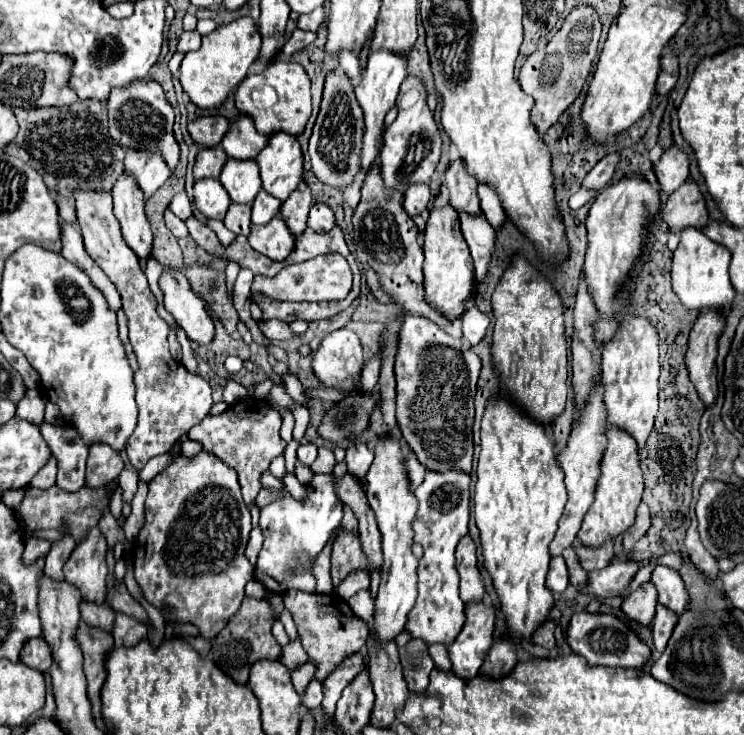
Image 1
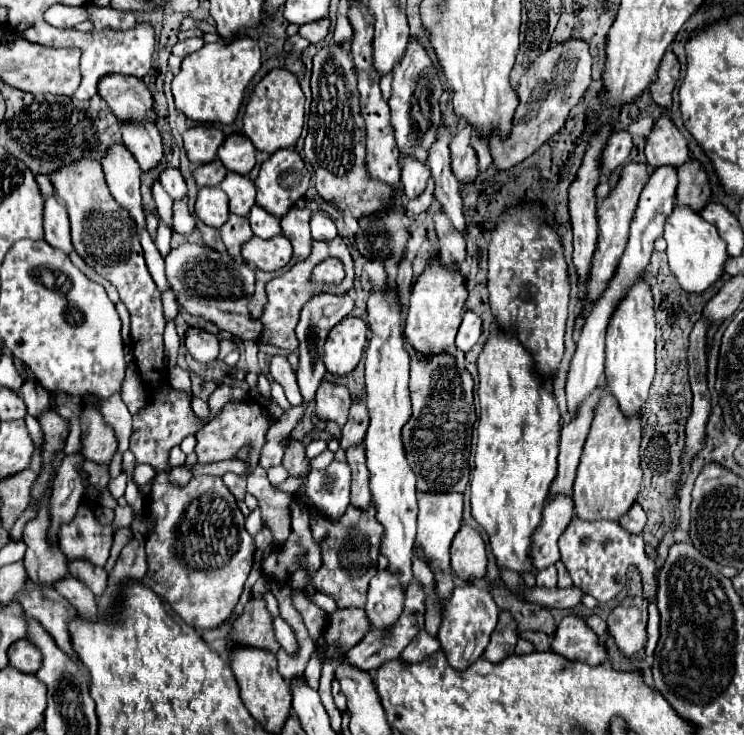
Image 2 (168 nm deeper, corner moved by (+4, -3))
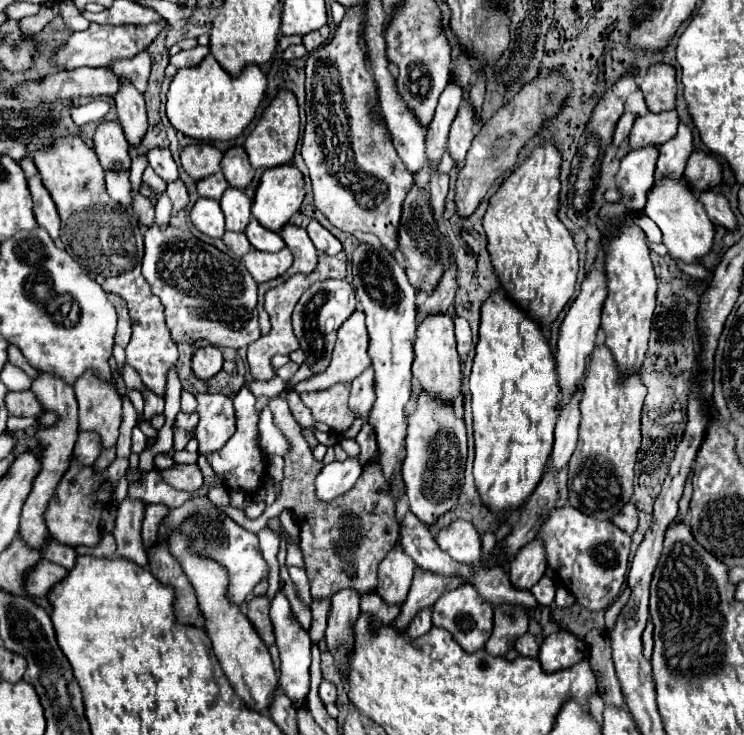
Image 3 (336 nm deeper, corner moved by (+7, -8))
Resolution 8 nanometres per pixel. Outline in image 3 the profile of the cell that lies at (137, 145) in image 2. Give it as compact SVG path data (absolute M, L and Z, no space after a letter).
M122 80L122 84L124 84L124 88L120 88L120 92L114 98L116 110L118 110L118 120L122 124L124 136L130 142L130 146L138 148L148 130L146 104L144 104L142 94L136 92L136 88L132 88L132 84L128 84L126 80Z

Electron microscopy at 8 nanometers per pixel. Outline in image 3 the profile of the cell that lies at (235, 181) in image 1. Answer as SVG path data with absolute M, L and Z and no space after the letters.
M226 188L220 198L220 206L226 216L226 230L244 232L250 220L250 198L238 188Z

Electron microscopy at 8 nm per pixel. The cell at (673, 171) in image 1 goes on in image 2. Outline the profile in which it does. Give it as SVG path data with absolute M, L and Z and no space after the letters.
M661 115L645 139L645 157L653 167L683 165L687 155L687 141L669 115Z

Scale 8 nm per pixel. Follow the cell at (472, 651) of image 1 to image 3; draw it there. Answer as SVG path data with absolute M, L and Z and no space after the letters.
M462 584L452 592L444 592L444 596L436 600L436 606L432 606L432 624L446 628L462 650L474 654L484 648L492 634L492 612L492 606L484 602L470 584Z

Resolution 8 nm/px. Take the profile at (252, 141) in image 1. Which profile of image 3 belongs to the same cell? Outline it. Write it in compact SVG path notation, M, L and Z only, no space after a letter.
M242 146L228 148L224 152L220 166L222 166L222 174L228 180L228 184L234 188L240 188L240 190L244 190L254 176L254 168L250 166L248 154Z

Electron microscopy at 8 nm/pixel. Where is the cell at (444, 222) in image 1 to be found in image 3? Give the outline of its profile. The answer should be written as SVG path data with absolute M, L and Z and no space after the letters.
M448 312L422 316L414 338L412 374L426 392L432 392L434 396L440 396L440 400L446 402L452 402L460 394L460 386L462 386L462 372L460 372L460 360L454 338L454 318L456 316Z

